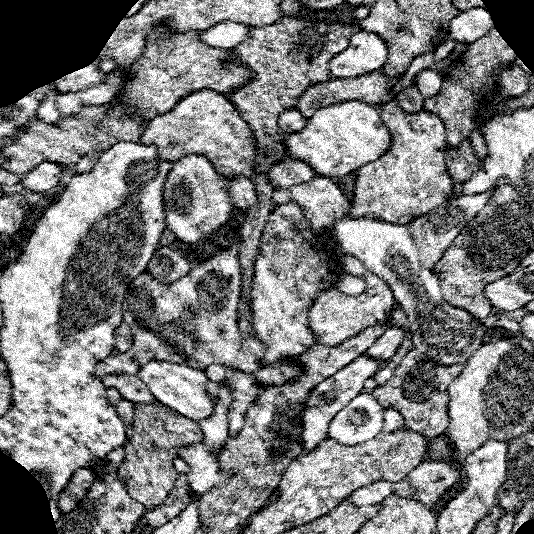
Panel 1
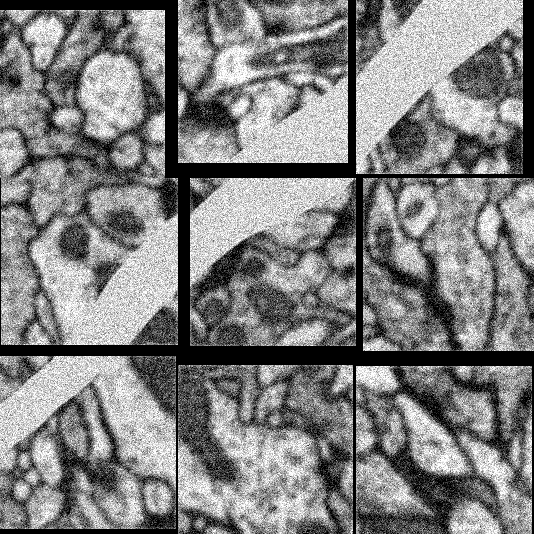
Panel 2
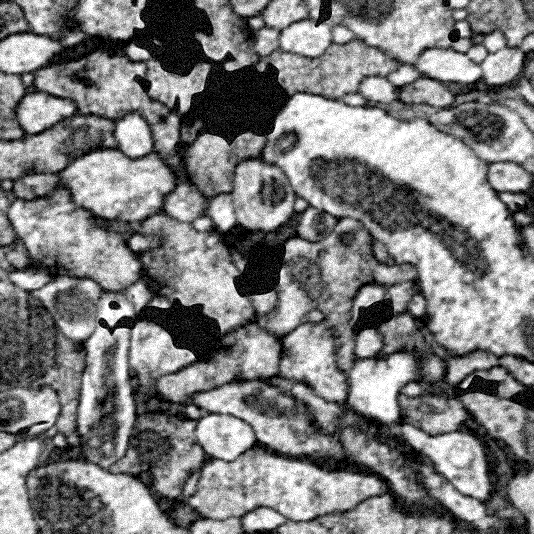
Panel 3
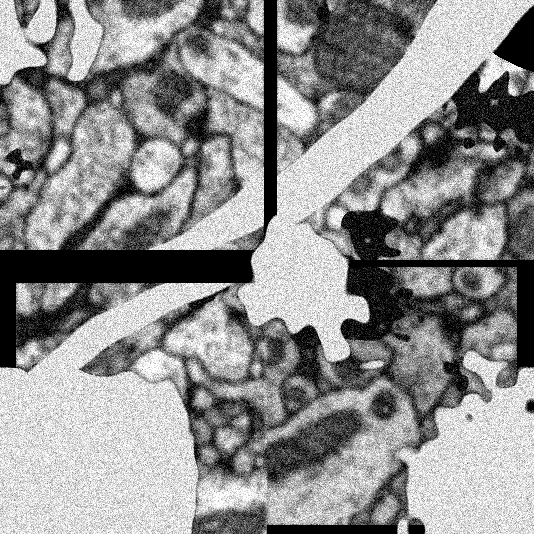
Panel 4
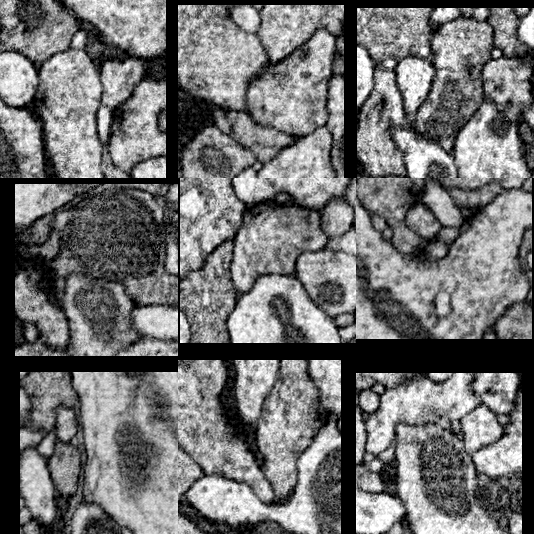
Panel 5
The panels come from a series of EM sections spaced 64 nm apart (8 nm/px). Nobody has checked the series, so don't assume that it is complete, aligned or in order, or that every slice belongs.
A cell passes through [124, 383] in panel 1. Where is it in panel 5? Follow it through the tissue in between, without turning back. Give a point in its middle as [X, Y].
[420, 220]

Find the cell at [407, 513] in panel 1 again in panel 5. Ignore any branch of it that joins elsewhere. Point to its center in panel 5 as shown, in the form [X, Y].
[134, 137]

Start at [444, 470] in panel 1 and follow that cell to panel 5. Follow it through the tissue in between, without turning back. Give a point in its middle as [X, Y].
[118, 79]

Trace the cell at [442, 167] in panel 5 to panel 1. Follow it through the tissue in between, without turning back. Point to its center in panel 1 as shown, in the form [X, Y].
[292, 120]

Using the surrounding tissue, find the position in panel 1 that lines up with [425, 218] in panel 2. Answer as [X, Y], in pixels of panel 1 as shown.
[352, 431]

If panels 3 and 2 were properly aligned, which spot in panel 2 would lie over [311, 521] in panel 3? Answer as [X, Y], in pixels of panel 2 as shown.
[500, 288]

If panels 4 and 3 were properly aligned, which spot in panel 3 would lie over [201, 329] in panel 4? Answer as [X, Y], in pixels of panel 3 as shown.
[312, 376]

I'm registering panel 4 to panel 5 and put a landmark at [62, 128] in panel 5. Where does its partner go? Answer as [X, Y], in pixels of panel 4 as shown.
[88, 187]

